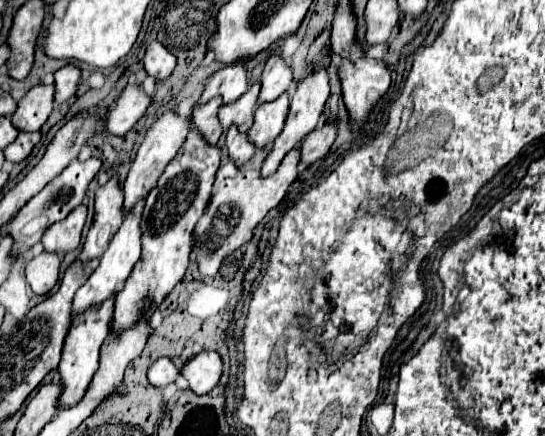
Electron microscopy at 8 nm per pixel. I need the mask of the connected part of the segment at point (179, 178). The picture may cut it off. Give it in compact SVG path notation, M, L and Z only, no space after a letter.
M191 130L177 156L159 176L157 186L145 198L141 220L143 250L129 280L125 282L125 288L115 296L115 314L111 322L115 330L131 328L147 302L153 300L157 308L163 298L175 288L175 284L179 284L185 276L189 254L195 244L195 224L203 216L203 210L207 208L207 202L211 198L211 186L219 168L219 158L221 148L205 144L205 140L201 140L201 134Z

